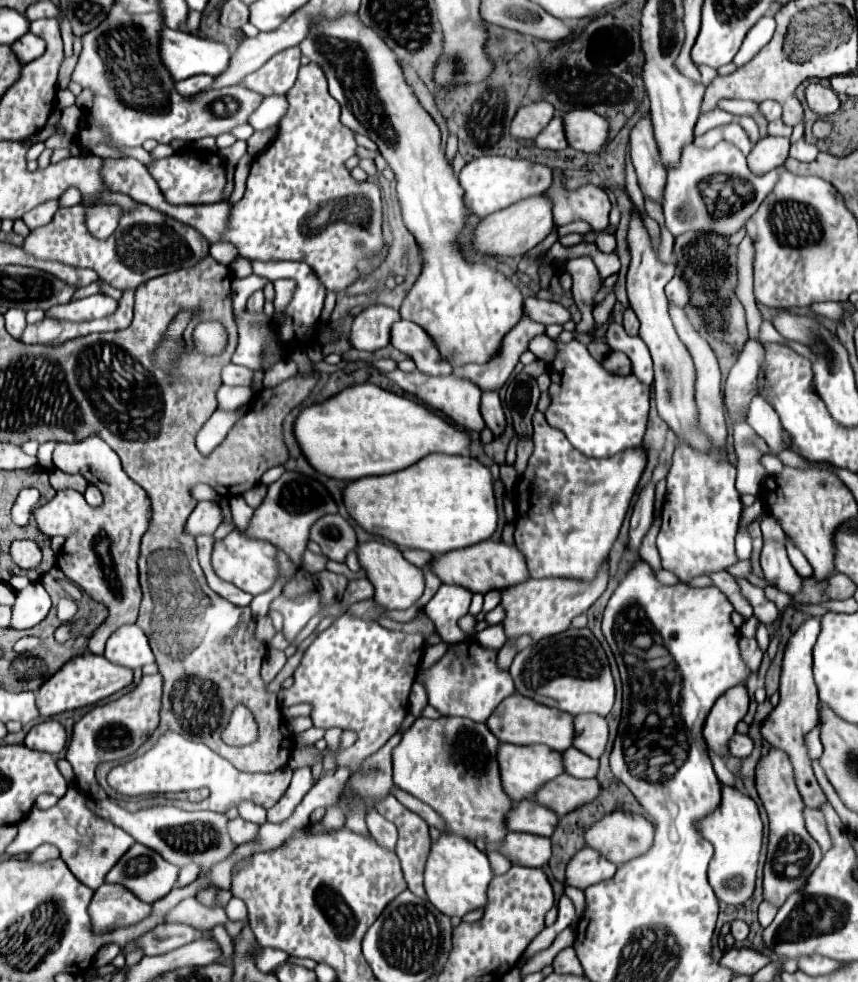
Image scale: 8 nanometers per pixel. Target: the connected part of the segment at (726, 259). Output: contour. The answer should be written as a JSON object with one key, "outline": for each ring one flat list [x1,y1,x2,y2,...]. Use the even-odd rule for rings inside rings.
{"outline":[[690,230,690,232,676,236,674,254,678,260,678,270,682,272,684,280,688,282,688,288,690,288,688,304,702,310,704,326,716,340,732,346,734,352,740,354,748,340,748,330,746,330,744,306,740,304,740,300,736,298,736,292,734,292,734,288,738,284,736,264,734,264,738,248,728,244,728,236,720,236,716,232,710,234,710,232]]}

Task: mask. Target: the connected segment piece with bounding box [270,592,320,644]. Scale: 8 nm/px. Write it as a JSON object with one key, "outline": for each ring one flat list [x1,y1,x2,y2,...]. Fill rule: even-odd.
{"outline":[[318,592,298,598,280,596,270,604,270,608,278,610,284,616,284,636,292,644,308,620,320,610,320,596]]}

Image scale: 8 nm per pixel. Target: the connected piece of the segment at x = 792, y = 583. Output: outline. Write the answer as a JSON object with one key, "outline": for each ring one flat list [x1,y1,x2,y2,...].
{"outline":[[764,542,764,550,760,556,760,566,764,572,764,580,778,588,780,592,794,596,802,590,802,578,792,568,786,548,778,542]]}

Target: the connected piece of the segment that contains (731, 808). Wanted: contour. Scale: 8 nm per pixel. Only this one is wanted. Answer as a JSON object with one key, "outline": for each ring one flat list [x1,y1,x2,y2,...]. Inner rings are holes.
{"outline":[[722,786,722,800,718,808,708,816,700,818,696,826,698,826,698,832,706,840,710,840,710,844,714,846,714,858,710,860,710,866,708,866,708,880,718,900,732,906,744,904,754,892,758,856,762,848,762,820,760,820,756,802,734,786],[732,878,740,878,738,890,728,890,726,884]]}

